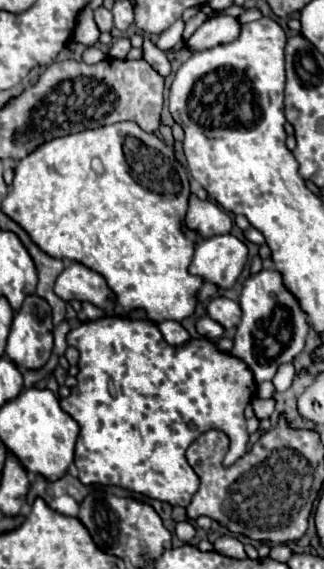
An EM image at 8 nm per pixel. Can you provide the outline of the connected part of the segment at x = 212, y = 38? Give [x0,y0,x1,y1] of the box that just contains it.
[184,16,240,52]

